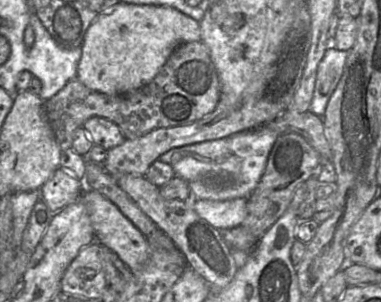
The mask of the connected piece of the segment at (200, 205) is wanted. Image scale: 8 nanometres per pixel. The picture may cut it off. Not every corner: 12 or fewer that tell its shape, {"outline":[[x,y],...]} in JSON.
{"outline":[[247,198],[192,200],[193,210],[217,229],[242,224]]}

